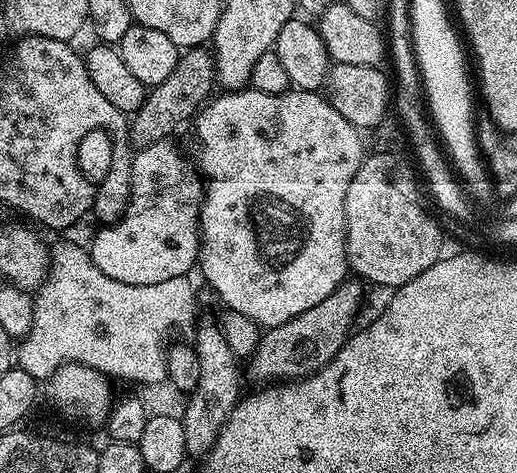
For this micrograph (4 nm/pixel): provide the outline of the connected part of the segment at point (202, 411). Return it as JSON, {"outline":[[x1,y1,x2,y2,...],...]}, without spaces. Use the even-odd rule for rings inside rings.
{"outline":[[200,323,195,329,193,347,199,363,199,377,197,386,190,389,191,401,181,411,181,419,185,426,185,450,188,457,206,457,212,446,215,445,217,434,223,429,235,405,241,399,239,392,239,364,240,357,233,354,229,342,225,342,223,331,218,323]]}

